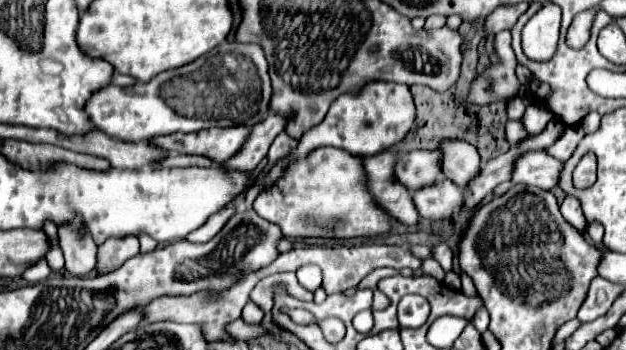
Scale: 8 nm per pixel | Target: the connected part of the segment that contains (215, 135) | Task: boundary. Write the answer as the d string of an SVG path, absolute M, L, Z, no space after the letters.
M245 126L235 128L209 128L207 132L189 132L189 134L169 134L157 136L151 144L159 144L165 152L185 152L209 156L217 164L231 158L247 140L249 130Z

